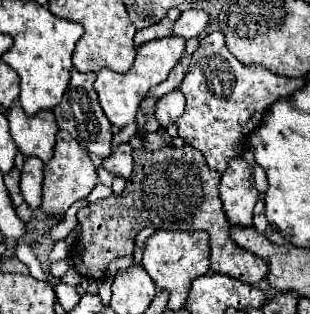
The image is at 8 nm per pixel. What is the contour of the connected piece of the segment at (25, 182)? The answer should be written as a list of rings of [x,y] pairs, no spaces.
[[[26,158],[22,176],[20,176],[20,190],[24,196],[24,202],[36,210],[40,206],[42,198],[42,180],[44,180],[44,162],[38,158]]]

